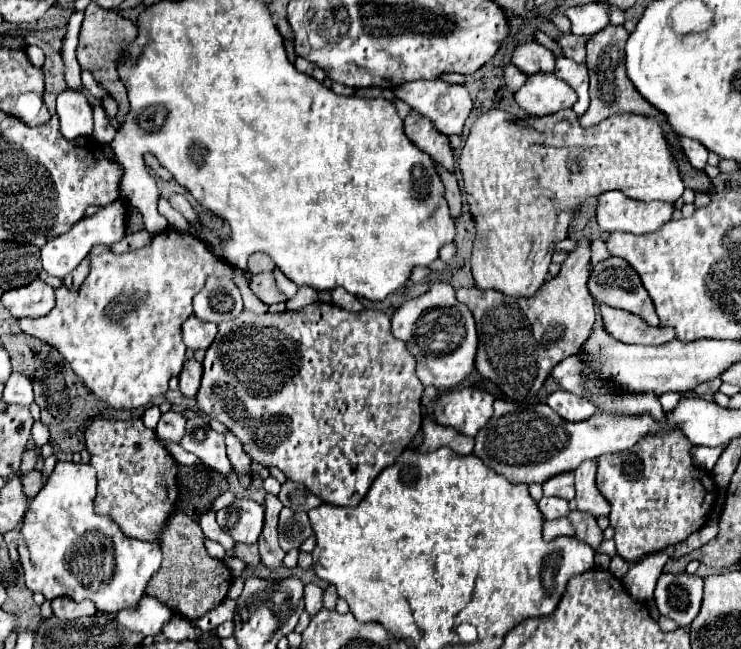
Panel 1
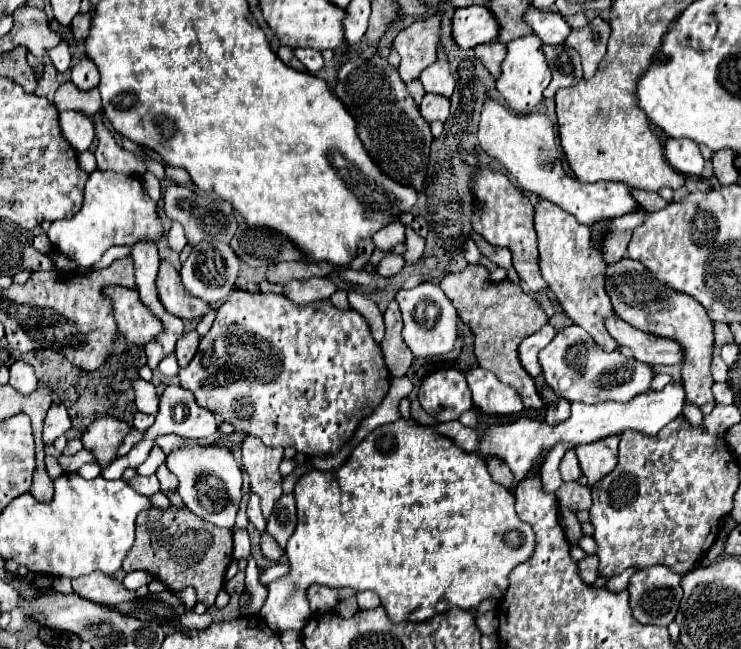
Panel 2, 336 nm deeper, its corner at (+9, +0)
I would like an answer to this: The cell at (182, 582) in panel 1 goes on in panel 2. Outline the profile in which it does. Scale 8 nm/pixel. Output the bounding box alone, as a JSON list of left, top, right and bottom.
[123,507,233,609]

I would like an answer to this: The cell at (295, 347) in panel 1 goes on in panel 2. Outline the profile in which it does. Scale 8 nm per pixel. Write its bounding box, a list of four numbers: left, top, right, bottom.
[179,289,391,457]

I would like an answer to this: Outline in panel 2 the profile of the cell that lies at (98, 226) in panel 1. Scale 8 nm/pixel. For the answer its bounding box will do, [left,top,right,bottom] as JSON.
[47,171,161,267]

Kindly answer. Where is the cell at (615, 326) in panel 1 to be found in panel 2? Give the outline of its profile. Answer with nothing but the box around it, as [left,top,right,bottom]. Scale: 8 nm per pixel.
[535,201,617,351]

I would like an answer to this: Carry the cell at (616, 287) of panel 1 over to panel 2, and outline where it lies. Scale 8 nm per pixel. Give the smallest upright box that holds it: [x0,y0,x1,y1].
[605,257,714,407]

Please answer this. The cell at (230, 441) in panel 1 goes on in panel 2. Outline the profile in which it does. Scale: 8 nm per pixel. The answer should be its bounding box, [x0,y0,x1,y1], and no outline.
[247,491,265,533]

